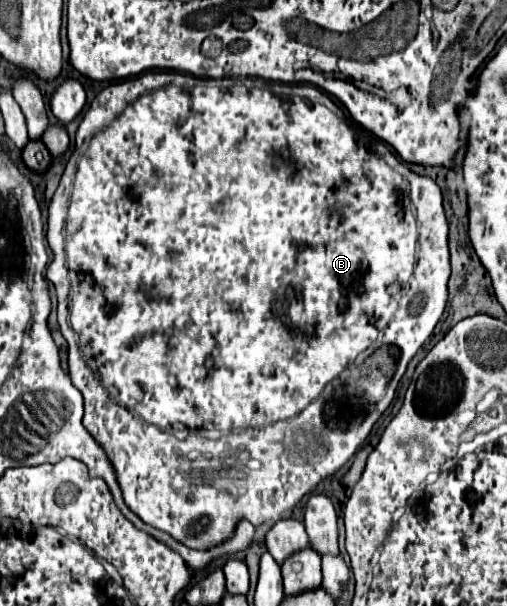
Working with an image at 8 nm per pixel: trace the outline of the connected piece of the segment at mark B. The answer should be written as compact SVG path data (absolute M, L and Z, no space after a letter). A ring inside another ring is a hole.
M148 71L124 83L112 83L96 95L84 115L76 141L88 143L88 149L72 157L76 165L64 171L50 207L48 243L52 245L54 261L46 277L56 289L57 320L68 341L70 377L84 395L84 427L114 467L124 503L146 525L166 531L190 549L206 551L228 541L242 519L254 527L278 519L282 513L294 509L304 495L310 495L322 479L342 469L364 445L374 423L391 405L410 359L432 335L448 301L448 221L442 209L440 187L430 177L412 173L374 135L356 137L348 119L336 109L328 109L334 105L328 95L323 93L320 97L320 90L309 84L280 83L280 93L274 93L264 85L254 87L244 81L228 81L226 89L220 81L212 85L212 81L170 71ZM94 121L100 123L94 127ZM378 327L382 327L379 335ZM376 339L379 346L394 347L394 361L400 365L394 367L394 373L388 369L390 365L384 365L384 347L374 349L372 343ZM352 407L364 407L364 411L352 411ZM206 423L214 429L204 429L205 437L201 431L197 437L188 435L189 429L200 429Z

